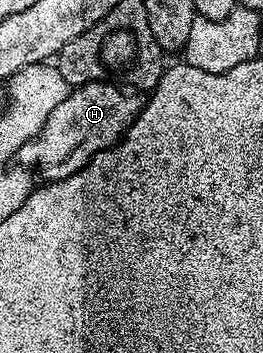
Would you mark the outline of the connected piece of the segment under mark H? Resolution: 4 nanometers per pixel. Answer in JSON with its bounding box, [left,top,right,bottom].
[16,82,143,181]

